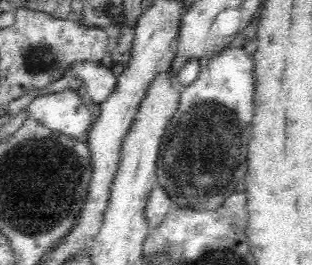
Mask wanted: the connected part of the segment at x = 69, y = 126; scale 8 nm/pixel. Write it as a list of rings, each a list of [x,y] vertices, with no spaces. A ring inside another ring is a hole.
[[[65,88],[62,92],[39,96],[27,106],[29,119],[35,119],[53,132],[76,139],[85,139],[95,116],[89,112],[88,102],[79,91]]]

